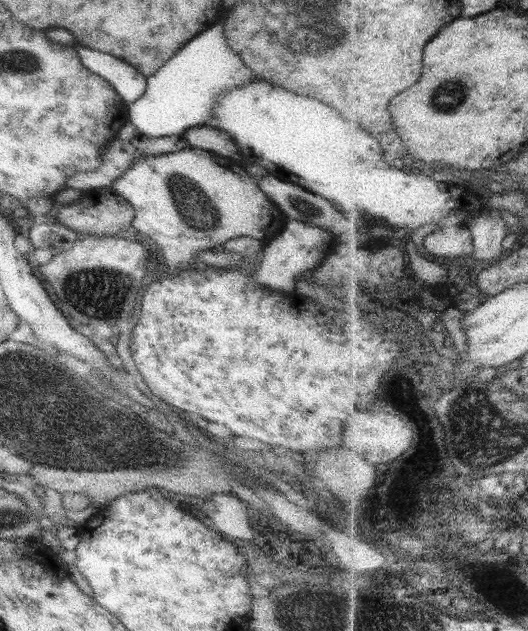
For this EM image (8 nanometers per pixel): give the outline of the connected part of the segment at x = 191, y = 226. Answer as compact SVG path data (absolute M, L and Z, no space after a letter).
M186 143L186 145L179 149L178 151L172 153L163 153L160 155L143 155L140 159L137 159L129 168L120 176L118 179L112 182L111 188L119 193L133 208L133 220L131 221L132 229L138 231L138 233L142 233L142 235L147 235L156 243L156 245L160 249L160 253L164 257L164 261L166 261L167 267L170 267L172 271L174 269L188 269L194 268L193 257L196 252L202 250L210 250L214 246L222 245L227 239L234 239L235 237L250 237L252 239L266 241L270 238L273 238L287 222L288 218L283 217L280 209L273 205L272 201L268 199L258 189L258 185L256 185L256 181L244 171L244 169L240 169L240 175L238 173L234 173L234 171L230 171L230 169L226 169L226 167L222 167L222 165L218 165L216 161L222 161L222 159L214 159L214 155L212 153L208 153L208 151L204 151L203 149L198 149L192 147Z

